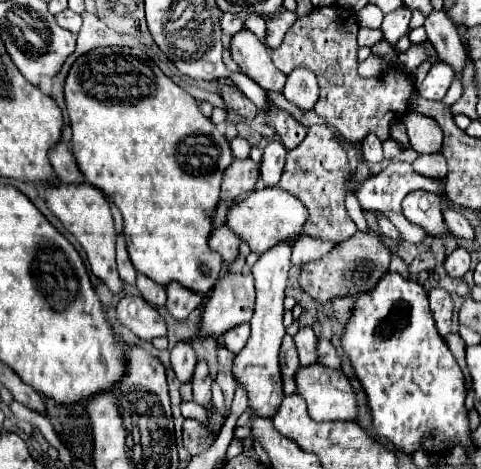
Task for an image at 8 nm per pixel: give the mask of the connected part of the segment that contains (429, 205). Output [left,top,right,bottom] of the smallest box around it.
[401,192,457,255]

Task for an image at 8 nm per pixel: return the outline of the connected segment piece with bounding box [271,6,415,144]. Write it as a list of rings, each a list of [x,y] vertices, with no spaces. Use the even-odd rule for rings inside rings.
[[[321,6],[305,16],[297,16],[297,24],[289,28],[281,46],[271,50],[273,64],[283,74],[297,66],[305,66],[317,76],[321,96],[313,110],[351,144],[361,142],[367,132],[373,132],[379,140],[387,140],[391,122],[405,116],[409,110],[409,96],[415,90],[409,74],[401,68],[391,68],[391,76],[369,80],[357,74],[357,30],[359,22],[353,10]]]

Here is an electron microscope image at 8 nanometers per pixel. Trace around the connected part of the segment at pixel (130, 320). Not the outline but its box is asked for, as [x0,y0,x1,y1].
[117,296,167,340]

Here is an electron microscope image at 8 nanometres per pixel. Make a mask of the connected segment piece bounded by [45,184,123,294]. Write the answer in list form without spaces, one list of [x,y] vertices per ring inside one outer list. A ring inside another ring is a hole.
[[[59,184],[59,186],[45,186],[45,198],[51,212],[63,222],[63,226],[79,240],[83,250],[87,252],[87,260],[91,264],[91,272],[105,282],[111,292],[123,290],[123,280],[117,272],[115,264],[115,224],[111,208],[105,200],[105,194],[91,184]]]

